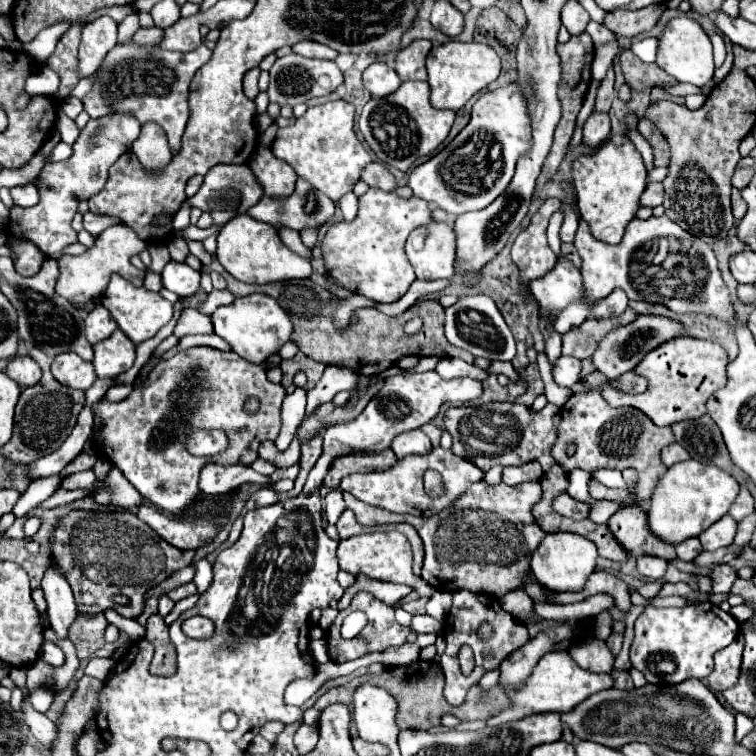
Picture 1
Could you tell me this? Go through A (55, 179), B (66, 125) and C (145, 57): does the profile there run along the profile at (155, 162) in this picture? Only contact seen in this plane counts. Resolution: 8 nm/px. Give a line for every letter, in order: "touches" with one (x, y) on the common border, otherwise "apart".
A: touches (136, 138)
B: apart
C: touches (163, 132)

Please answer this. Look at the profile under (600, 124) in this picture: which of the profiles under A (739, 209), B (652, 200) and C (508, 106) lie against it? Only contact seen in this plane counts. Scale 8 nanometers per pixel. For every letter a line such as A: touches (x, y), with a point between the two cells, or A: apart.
A: apart
B: apart
C: apart

